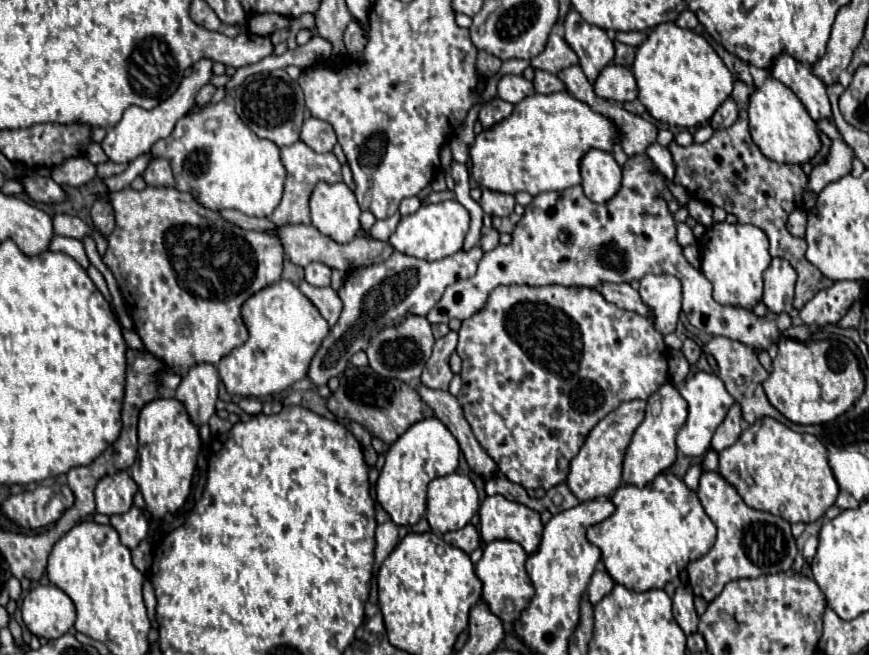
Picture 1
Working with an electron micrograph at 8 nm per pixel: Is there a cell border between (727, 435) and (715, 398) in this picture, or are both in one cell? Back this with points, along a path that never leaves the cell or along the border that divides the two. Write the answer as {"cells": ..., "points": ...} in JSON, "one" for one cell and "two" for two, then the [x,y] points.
{"cells":"two","points":[[712,447],[712,440],[718,426],[722,424],[728,410],[730,410],[735,402]]}

